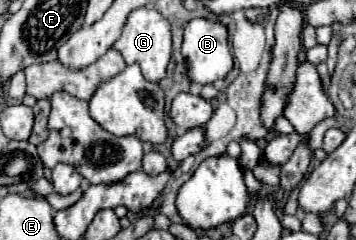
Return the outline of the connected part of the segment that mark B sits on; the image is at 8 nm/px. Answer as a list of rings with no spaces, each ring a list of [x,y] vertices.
[[[192,19],[184,27],[182,57],[188,65],[188,79],[200,85],[224,79],[232,71],[232,53],[228,47],[228,29],[222,23],[208,19]]]

